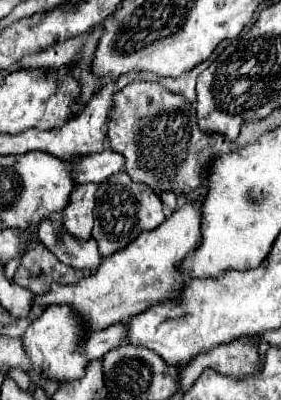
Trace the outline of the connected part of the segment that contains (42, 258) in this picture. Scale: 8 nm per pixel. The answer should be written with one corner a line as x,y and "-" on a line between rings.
31,247
27,255
23,255
23,263
17,271
17,279
31,287
37,295
43,295
49,291
51,283
77,283
81,277
85,277
89,271
83,269
77,271
73,267
67,267
59,263
53,253
45,247

